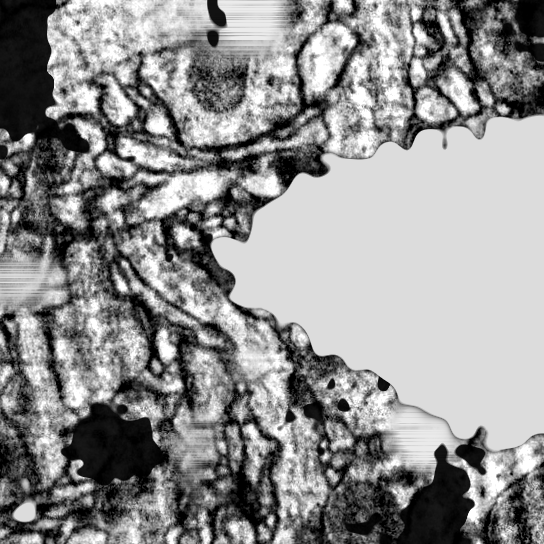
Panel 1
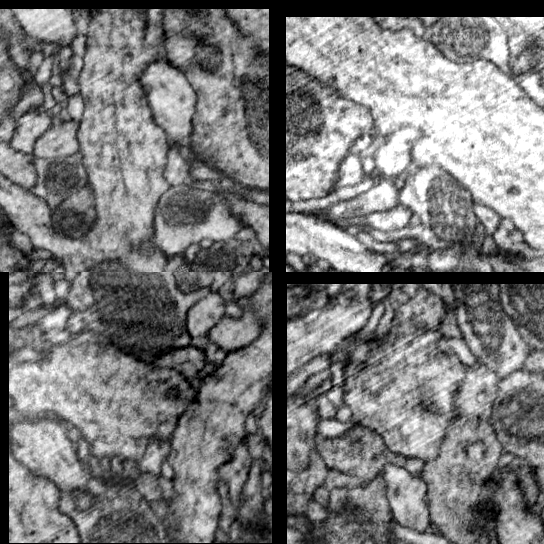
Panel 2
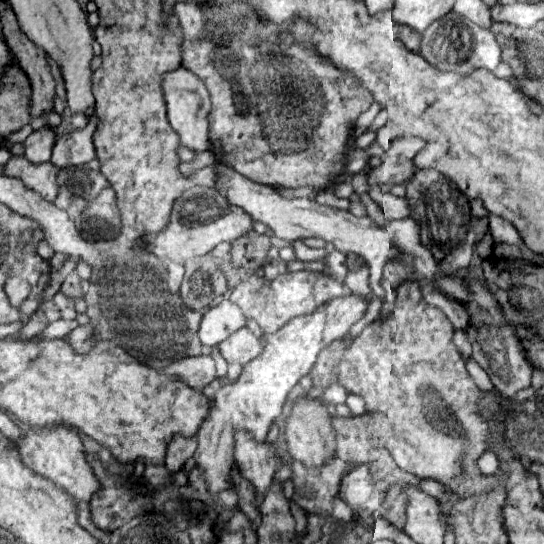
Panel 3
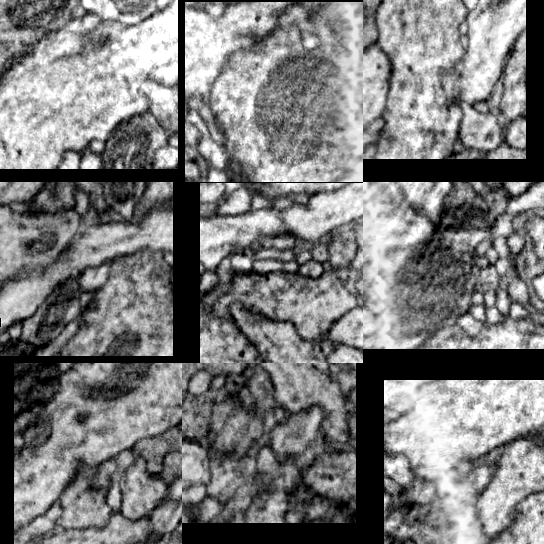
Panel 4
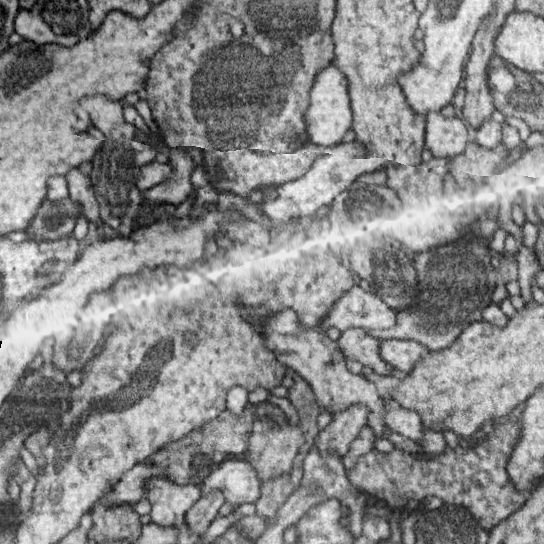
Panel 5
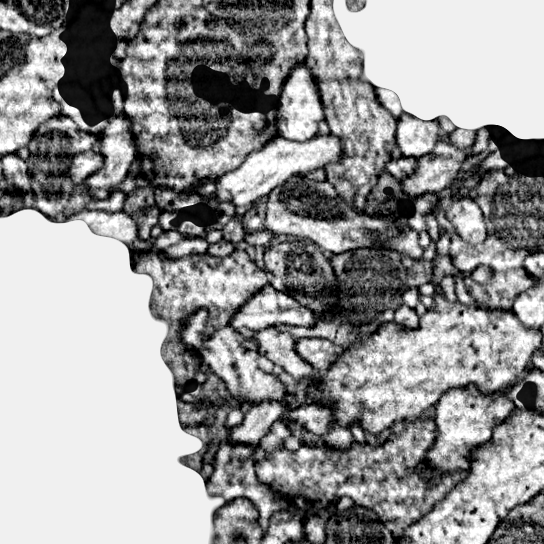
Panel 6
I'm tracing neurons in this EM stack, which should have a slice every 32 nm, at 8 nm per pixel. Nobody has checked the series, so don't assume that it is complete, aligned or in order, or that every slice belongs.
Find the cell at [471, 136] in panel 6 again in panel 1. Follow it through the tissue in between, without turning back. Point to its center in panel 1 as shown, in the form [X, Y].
[455, 84]

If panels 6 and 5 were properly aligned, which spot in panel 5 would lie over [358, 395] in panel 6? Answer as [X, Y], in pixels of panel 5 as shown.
[447, 396]

